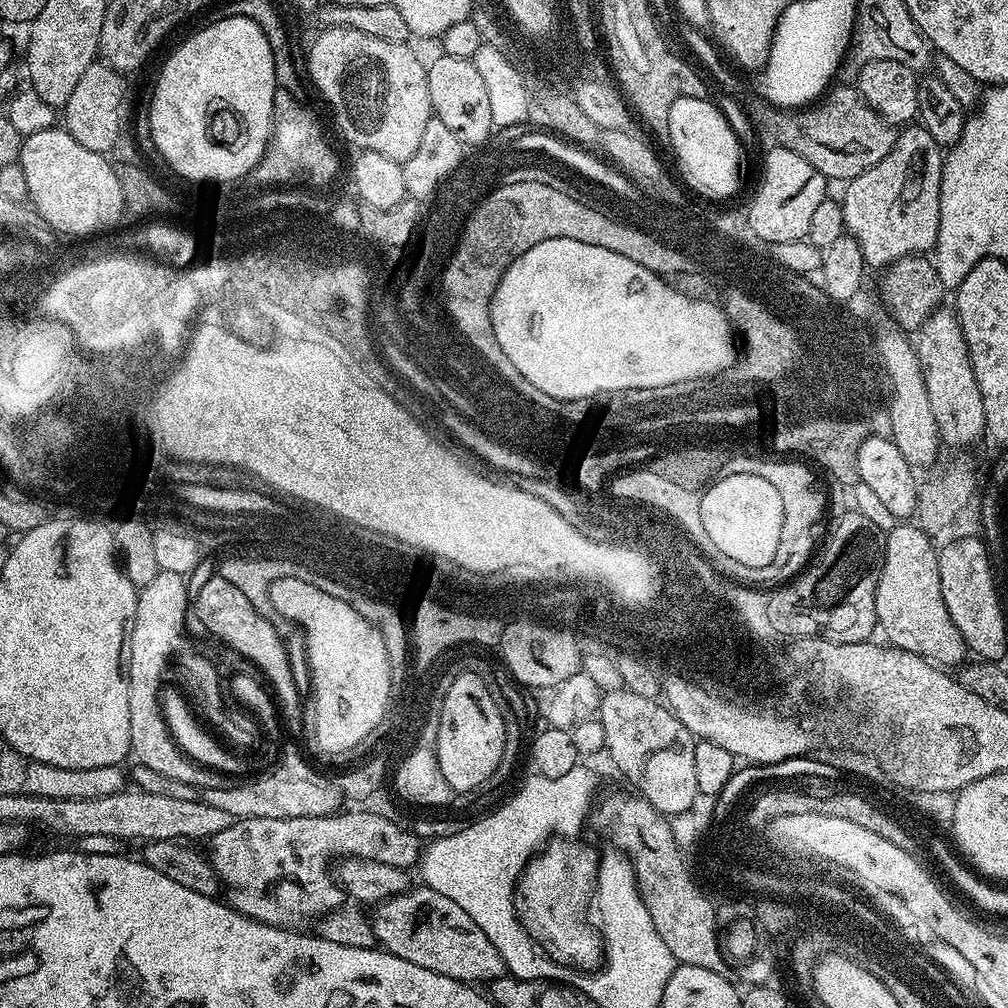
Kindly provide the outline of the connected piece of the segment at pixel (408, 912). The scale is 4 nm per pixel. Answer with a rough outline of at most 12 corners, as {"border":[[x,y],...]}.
{"border":[[427,886],[375,905],[377,945],[480,986],[502,954],[458,902]]}

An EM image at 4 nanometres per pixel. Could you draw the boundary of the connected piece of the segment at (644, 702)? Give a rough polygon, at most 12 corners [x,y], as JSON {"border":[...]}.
{"border":[[601,695],[606,752],[669,818],[690,810],[697,737],[659,699]]}

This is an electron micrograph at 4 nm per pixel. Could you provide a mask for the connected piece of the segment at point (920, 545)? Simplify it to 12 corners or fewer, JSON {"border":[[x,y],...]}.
{"border":[[887,533],[876,587],[885,641],[937,665],[969,655],[942,602],[938,549]]}

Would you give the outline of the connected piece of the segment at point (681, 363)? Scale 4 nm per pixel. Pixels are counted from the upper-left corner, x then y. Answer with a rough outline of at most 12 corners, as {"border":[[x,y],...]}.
{"border":[[562,237],[492,295],[498,346],[555,396],[732,360],[716,308]]}

